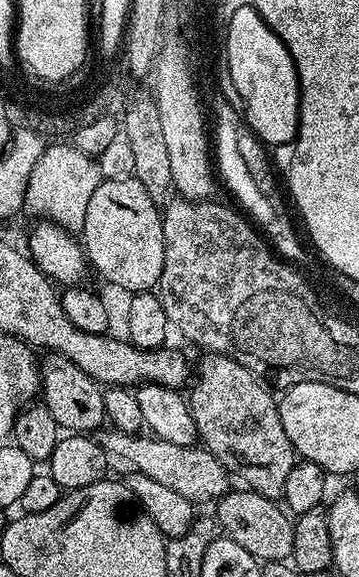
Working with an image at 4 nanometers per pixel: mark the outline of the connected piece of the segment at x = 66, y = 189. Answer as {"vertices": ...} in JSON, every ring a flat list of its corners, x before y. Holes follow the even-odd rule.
{"vertices":[[57,141,46,146,45,152,35,161,31,177,27,181,24,210,33,215,41,215,42,220,56,223,64,231,79,233,87,217,87,205,91,202,91,193,99,189,103,172,97,168,98,160,84,155,78,147,65,141],[66,143,66,144,65,144]]}

